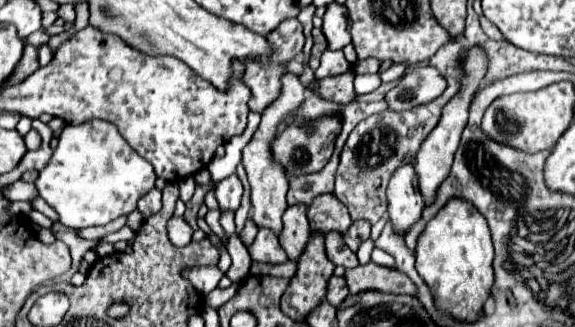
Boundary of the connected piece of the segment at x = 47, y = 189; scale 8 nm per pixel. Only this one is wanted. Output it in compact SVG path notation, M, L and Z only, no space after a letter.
M88 120L82 124L68 124L64 126L60 138L58 138L58 148L54 150L48 166L38 172L36 178L36 190L38 194L56 210L58 222L66 228L72 230L82 230L88 226L100 226L108 224L114 218L126 216L136 210L136 202L154 188L156 174L150 162L146 162L142 156L138 156L126 140L120 136L118 128L110 124L108 120Z

